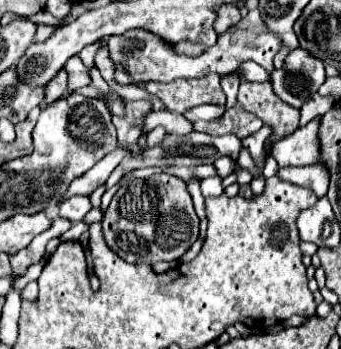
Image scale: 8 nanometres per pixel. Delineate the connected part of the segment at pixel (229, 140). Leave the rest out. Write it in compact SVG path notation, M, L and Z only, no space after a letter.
M192 133L192 135L166 135L166 139L164 139L164 143L162 145L158 145L158 147L154 147L154 149L142 149L142 157L138 157L138 159L124 159L116 169L114 169L114 173L110 175L110 179L108 179L108 183L105 183L105 187L109 188L112 185L116 185L116 181L124 175L124 173L128 173L128 171L132 171L132 169L138 169L138 167L152 167L152 165L158 165L158 167L162 167L162 165L202 165L202 163L214 163L218 157L222 157L222 155L230 155L230 157L238 157L238 153L240 153L240 149L242 149L242 143L240 143L240 139L236 137L236 135L220 135L220 137L212 137L212 135L208 135L208 133Z

